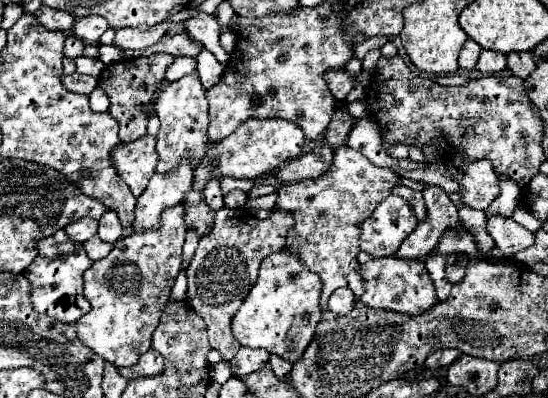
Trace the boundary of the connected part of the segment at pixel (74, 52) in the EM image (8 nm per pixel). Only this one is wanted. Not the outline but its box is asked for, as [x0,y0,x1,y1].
[65,35,85,59]

